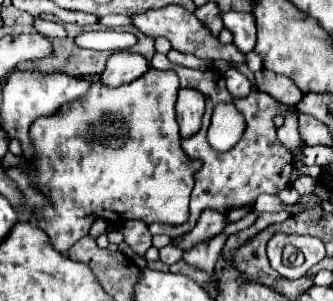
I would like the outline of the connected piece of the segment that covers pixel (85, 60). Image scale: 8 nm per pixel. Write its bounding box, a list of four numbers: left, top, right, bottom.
[19,23,113,77]

